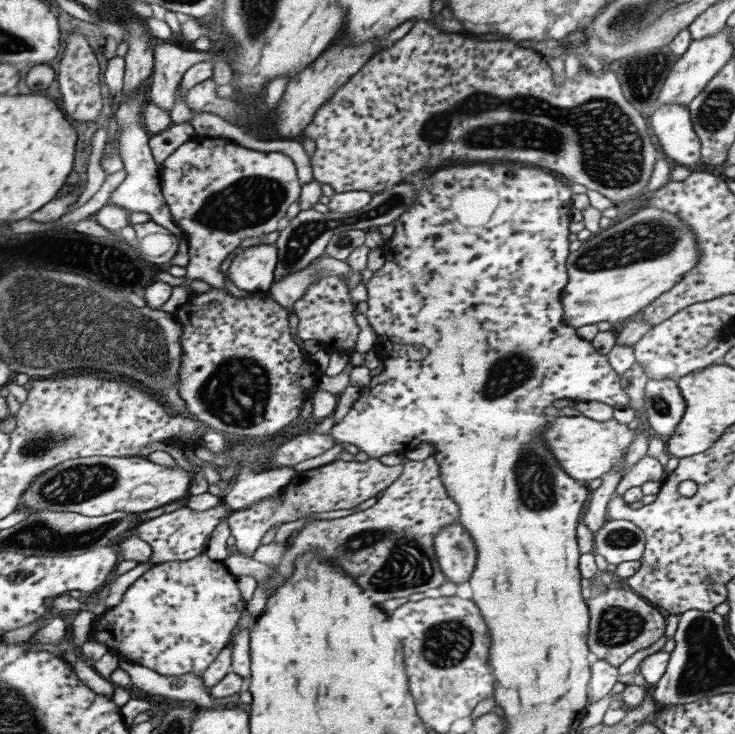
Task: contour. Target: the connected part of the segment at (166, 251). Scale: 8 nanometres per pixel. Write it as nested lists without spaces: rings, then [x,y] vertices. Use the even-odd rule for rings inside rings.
[[[150,221],[129,225],[135,231],[133,244],[139,249],[138,256],[160,269],[165,269],[177,252],[177,238],[165,231],[165,228],[157,227],[157,224]]]

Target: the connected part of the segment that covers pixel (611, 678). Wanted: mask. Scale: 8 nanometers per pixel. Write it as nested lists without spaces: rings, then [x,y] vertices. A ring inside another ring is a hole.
[[[594,658],[589,661],[589,680],[588,688],[586,690],[586,695],[588,699],[588,704],[593,704],[601,698],[608,696],[613,688],[613,684],[617,682],[617,667],[611,666],[605,660],[599,660],[599,658]]]

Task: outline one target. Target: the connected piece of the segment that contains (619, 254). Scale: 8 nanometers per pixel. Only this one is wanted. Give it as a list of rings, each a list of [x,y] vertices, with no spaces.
[[[653,206],[638,208],[636,214],[633,213],[626,220],[616,223],[611,228],[600,230],[582,241],[581,246],[567,256],[567,283],[560,293],[564,324],[574,329],[593,325],[601,320],[610,322],[614,327],[624,324],[657,299],[657,296],[661,296],[677,284],[679,277],[694,267],[697,256],[694,235],[675,214],[669,214]]]

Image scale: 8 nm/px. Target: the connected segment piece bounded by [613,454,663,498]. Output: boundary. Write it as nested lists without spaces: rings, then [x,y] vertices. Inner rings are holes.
[[[645,454],[627,471],[623,471],[622,477],[619,479],[617,488],[613,493],[622,498],[623,492],[628,488],[639,487],[647,481],[662,481],[662,471],[661,462],[657,458]]]

